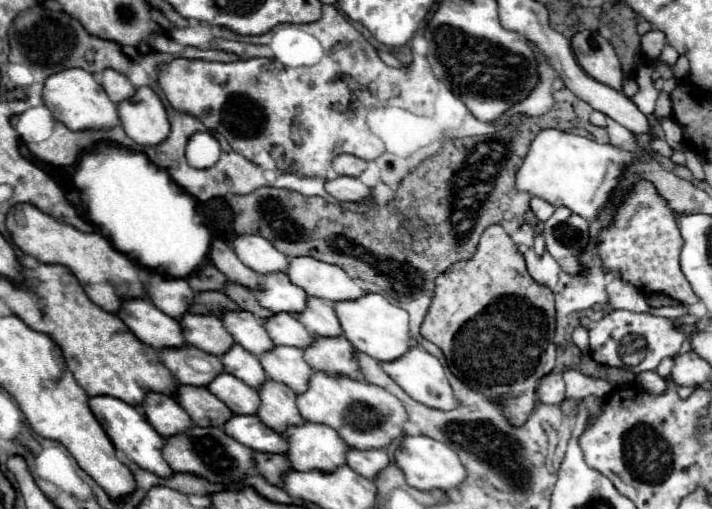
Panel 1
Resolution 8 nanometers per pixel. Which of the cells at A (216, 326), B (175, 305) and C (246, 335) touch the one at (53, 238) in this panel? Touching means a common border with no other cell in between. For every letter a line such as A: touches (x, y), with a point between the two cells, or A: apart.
A: apart
B: touches (146, 289)
C: apart

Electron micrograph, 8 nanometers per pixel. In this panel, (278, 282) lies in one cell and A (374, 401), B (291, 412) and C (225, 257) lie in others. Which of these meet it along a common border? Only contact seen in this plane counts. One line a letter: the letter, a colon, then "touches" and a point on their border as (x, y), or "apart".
A: apart
B: apart
C: touches (263, 285)

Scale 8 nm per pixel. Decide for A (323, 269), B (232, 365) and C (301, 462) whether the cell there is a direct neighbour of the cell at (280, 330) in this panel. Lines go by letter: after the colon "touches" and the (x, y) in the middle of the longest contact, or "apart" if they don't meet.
A: apart
B: apart
C: apart

